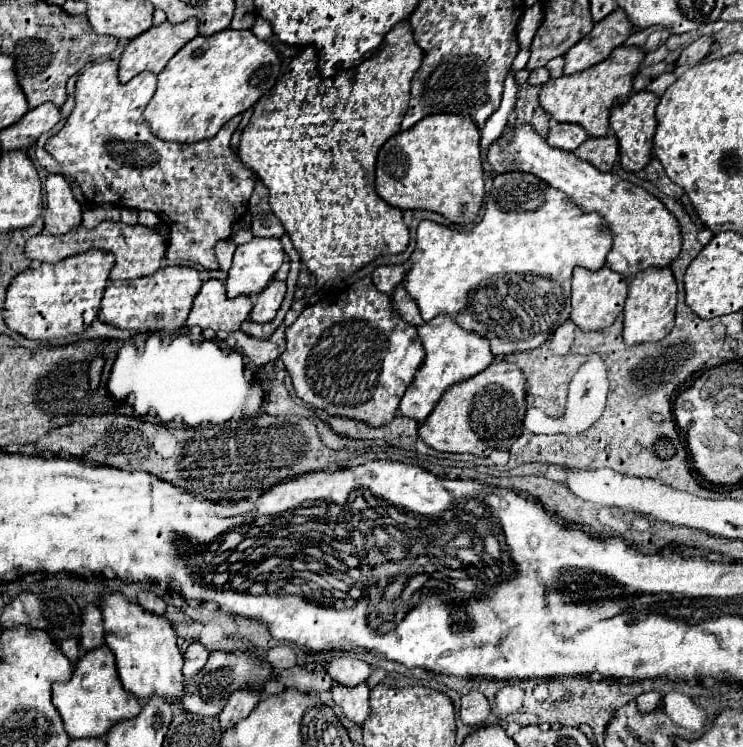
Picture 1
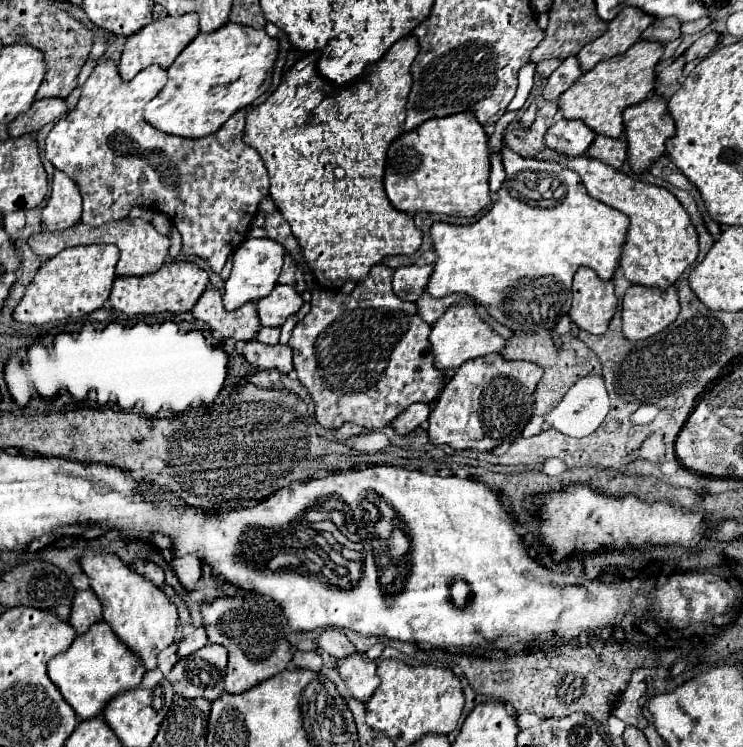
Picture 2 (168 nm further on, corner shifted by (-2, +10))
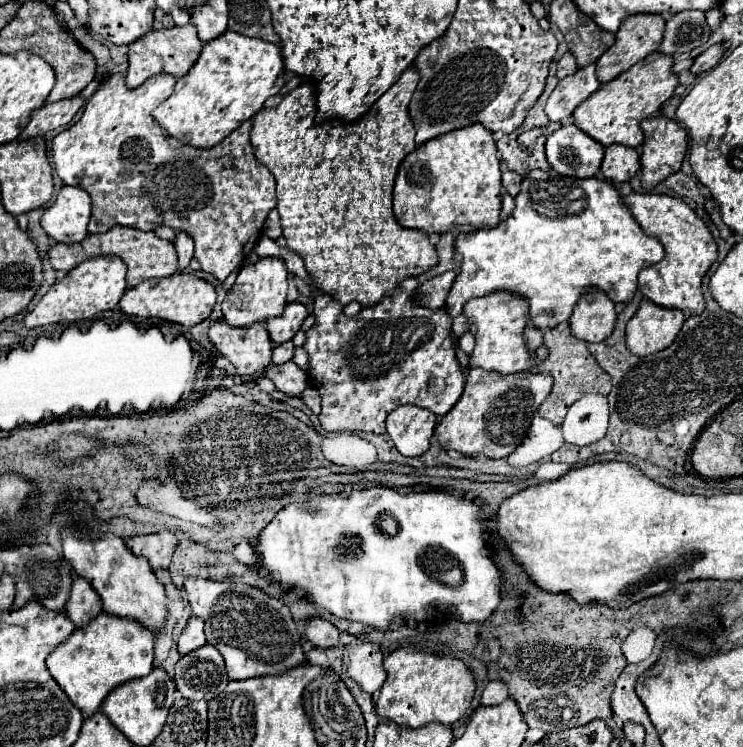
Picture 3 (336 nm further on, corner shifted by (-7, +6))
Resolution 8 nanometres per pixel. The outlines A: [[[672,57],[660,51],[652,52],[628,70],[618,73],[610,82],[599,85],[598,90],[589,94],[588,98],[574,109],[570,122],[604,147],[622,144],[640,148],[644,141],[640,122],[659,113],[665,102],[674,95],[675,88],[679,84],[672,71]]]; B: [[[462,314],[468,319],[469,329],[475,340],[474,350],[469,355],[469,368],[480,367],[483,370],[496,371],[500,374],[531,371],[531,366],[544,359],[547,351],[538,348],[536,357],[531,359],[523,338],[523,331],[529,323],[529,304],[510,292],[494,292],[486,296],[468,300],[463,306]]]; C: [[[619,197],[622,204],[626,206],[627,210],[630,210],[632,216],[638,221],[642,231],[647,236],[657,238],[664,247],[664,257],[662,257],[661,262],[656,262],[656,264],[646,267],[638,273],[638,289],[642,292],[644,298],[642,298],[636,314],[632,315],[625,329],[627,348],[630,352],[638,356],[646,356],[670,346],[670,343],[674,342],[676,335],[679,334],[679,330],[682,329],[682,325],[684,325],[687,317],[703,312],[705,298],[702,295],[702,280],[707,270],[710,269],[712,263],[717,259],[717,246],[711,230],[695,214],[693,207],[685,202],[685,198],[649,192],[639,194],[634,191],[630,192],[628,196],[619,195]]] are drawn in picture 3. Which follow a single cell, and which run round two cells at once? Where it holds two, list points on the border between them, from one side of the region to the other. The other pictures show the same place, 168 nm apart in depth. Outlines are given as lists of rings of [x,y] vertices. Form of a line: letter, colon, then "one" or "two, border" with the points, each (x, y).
A: one
B: one
C: two, border (644, 298), (646, 297), (665, 307), (678, 307), (688, 315)

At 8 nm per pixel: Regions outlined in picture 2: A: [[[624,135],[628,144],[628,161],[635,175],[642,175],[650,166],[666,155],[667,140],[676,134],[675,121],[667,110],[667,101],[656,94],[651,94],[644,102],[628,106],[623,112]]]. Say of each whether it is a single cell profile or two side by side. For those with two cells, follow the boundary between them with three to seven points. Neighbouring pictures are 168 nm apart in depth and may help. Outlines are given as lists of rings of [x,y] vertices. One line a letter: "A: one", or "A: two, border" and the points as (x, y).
A: one

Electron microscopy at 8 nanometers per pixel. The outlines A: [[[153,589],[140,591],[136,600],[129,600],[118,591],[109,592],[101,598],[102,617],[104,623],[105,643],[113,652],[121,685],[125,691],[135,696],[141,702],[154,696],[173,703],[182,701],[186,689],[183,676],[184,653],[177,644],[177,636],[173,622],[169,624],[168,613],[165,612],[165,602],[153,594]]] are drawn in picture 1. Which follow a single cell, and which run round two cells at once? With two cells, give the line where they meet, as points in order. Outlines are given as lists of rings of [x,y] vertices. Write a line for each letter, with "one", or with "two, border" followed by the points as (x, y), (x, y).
A: two, border (135, 600), (144, 609), (156, 615), (167, 616)

